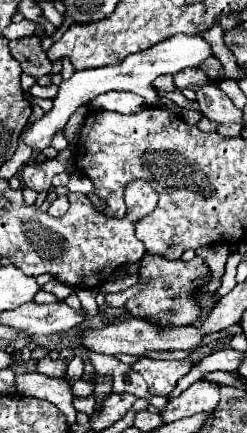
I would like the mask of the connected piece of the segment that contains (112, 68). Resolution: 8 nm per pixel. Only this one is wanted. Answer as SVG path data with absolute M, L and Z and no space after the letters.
M174 35L174 37L168 37L162 43L146 49L146 51L140 51L140 53L134 53L134 55L126 57L118 65L104 65L104 67L96 67L96 69L76 71L70 79L66 79L66 81L60 83L58 95L52 99L54 107L48 113L44 113L42 119L38 119L34 123L28 123L22 129L20 139L22 139L24 145L32 147L34 151L42 151L44 147L50 145L52 135L56 131L64 129L66 121L70 119L70 115L80 105L86 105L94 97L102 95L102 93L108 93L108 91L132 91L132 93L142 95L146 99L146 105L155 106L159 96L152 87L152 81L158 75L164 75L164 73L174 75L174 73L178 73L178 71L182 71L186 67L198 67L210 55L212 55L212 49L210 49L210 45L202 37L198 37L198 35Z

